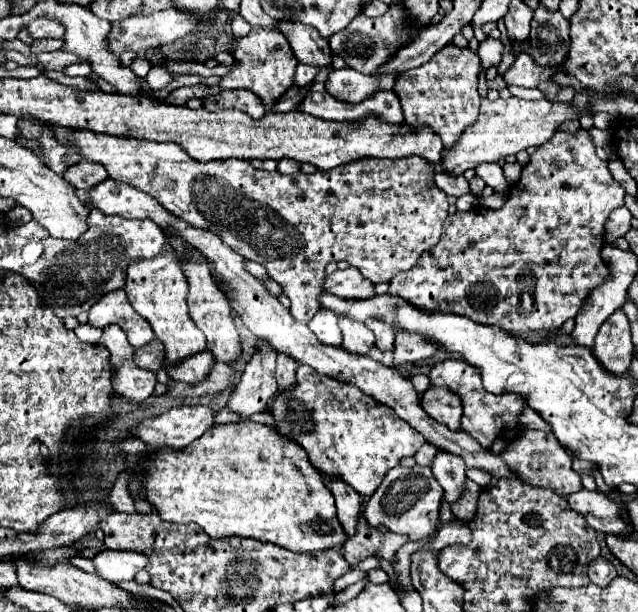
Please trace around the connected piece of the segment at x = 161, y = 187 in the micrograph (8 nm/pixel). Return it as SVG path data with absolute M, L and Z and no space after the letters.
M48 126L52 132L54 132L54 138L58 142L64 142L64 146L74 146L76 152L80 154L82 160L92 160L92 162L98 162L98 164L104 164L106 172L110 178L118 180L118 182L126 182L150 196L154 196L158 200L160 206L164 206L168 212L176 214L178 218L186 220L188 224L192 224L194 228L202 228L202 230L210 230L214 234L218 234L222 238L222 242L226 246L230 246L232 250L236 250L240 256L244 256L246 260L254 260L258 264L262 264L268 274L272 274L272 278L276 278L276 282L280 282L280 286L284 286L284 294L290 298L292 306L290 306L290 314L294 316L296 322L302 322L302 324L308 324L314 314L320 310L320 302L318 302L318 296L320 296L320 290L322 290L322 284L324 284L324 268L330 264L330 262L342 262L346 260L348 264L352 264L354 268L362 270L362 274L366 274L374 284L380 284L380 282L390 282L398 272L404 272L404 270L410 270L422 252L434 248L444 232L444 220L448 216L448 202L446 202L446 194L442 190L436 188L434 184L434 164L432 162L426 162L424 158L420 156L406 156L406 158L396 158L396 160L388 160L388 158L360 158L356 162L348 162L344 166L336 166L332 170L316 170L314 174L306 174L306 172L298 172L298 174L292 174L292 176L286 176L286 174L280 174L278 170L274 172L266 172L266 170L256 170L248 160L236 160L236 158L226 158L226 160L212 160L212 162L196 162L194 158L188 156L188 152L176 144L176 142L168 142L168 144L160 144L160 142L148 142L148 140L136 140L136 138L118 138L118 136L110 136L110 134L96 134L92 130L72 130L72 128L64 128L64 126Z

